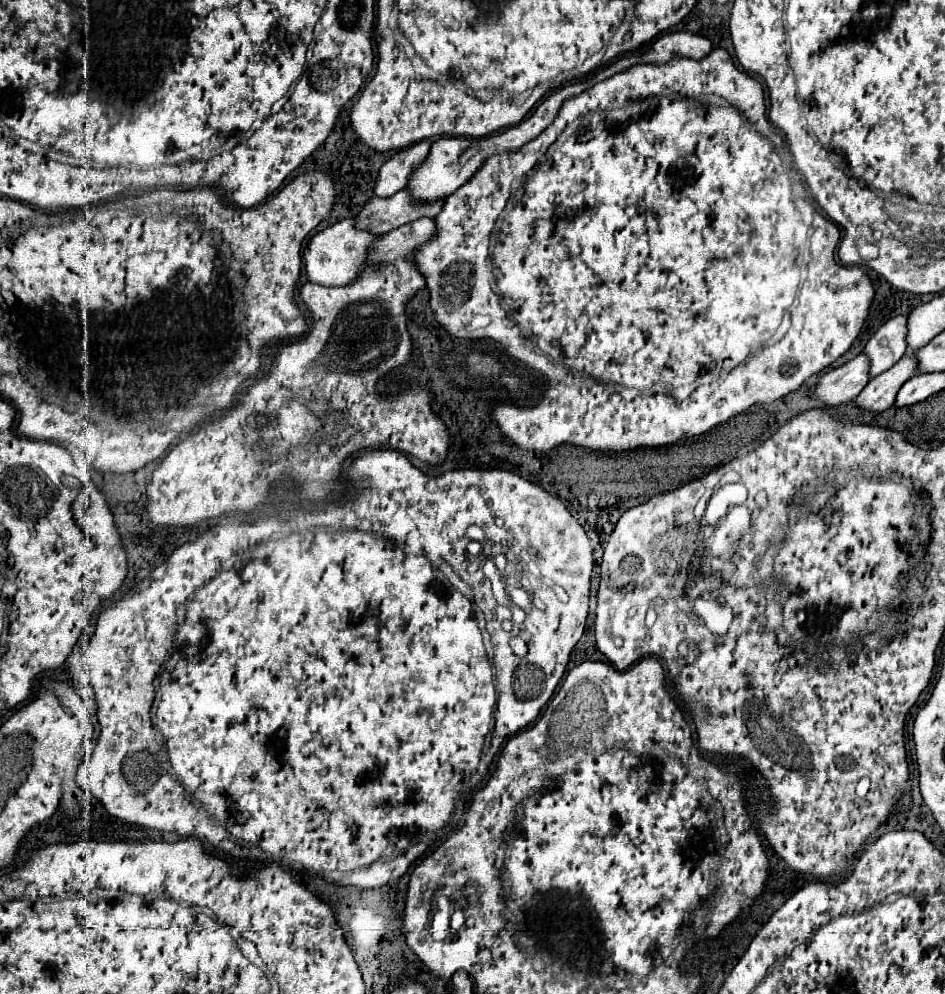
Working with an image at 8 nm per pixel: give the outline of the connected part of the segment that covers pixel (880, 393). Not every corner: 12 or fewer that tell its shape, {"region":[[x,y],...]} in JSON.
{"region":[[916,351],[874,377],[856,405],[876,413],[892,407],[916,375]]}

